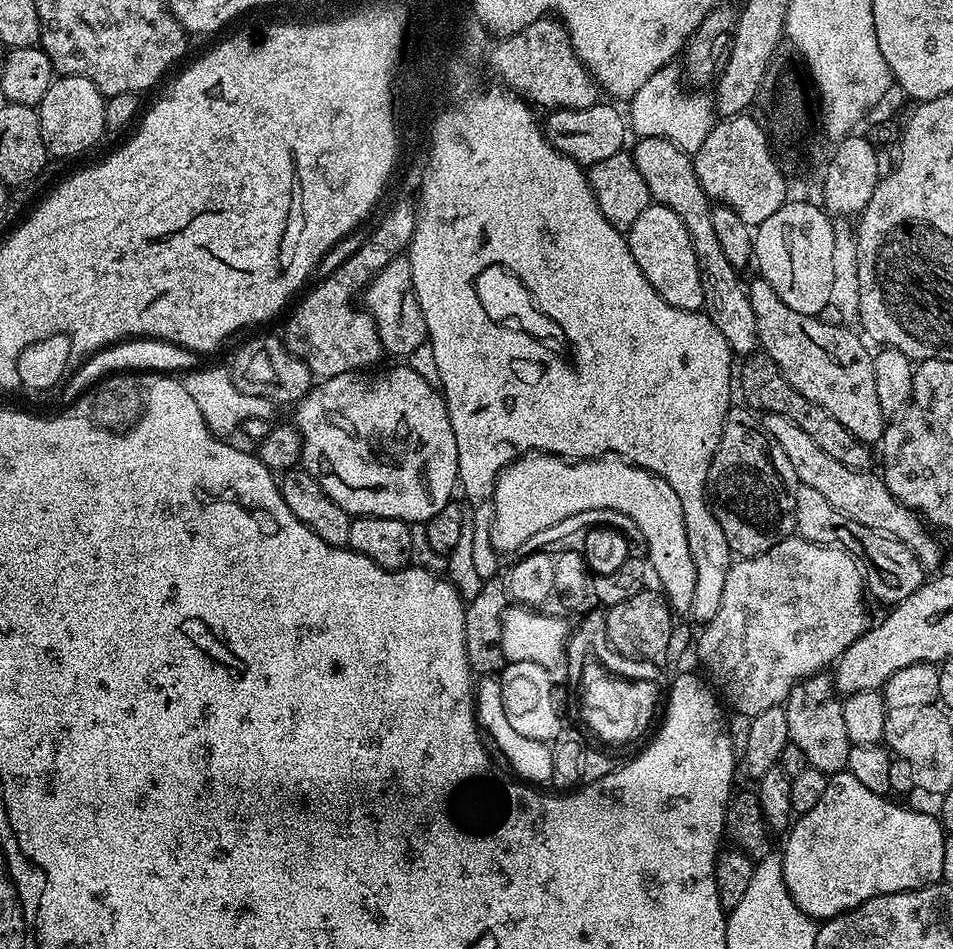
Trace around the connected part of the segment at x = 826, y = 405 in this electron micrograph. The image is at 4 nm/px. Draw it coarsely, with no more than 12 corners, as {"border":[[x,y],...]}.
{"border":[[747,289],[759,347],[862,443],[883,440],[869,345]]}

